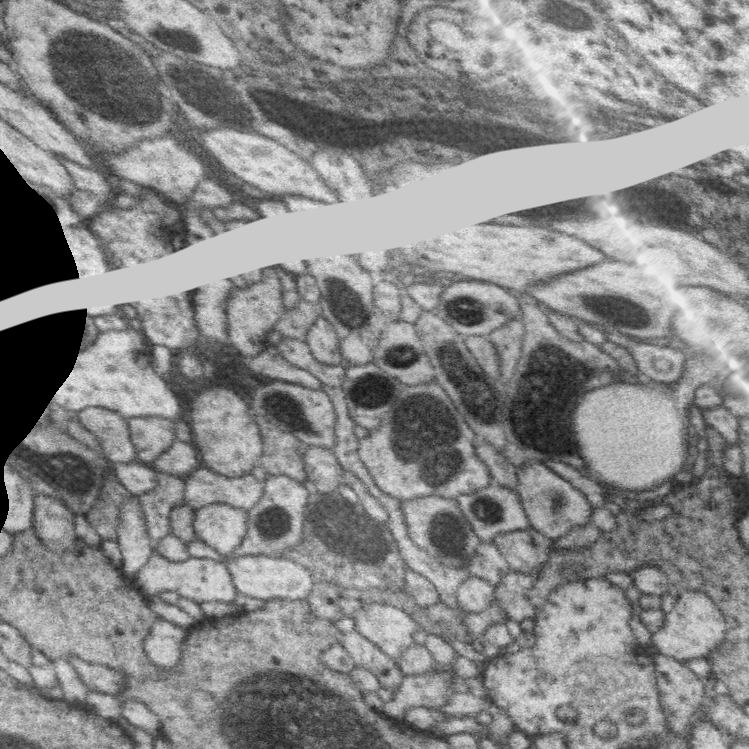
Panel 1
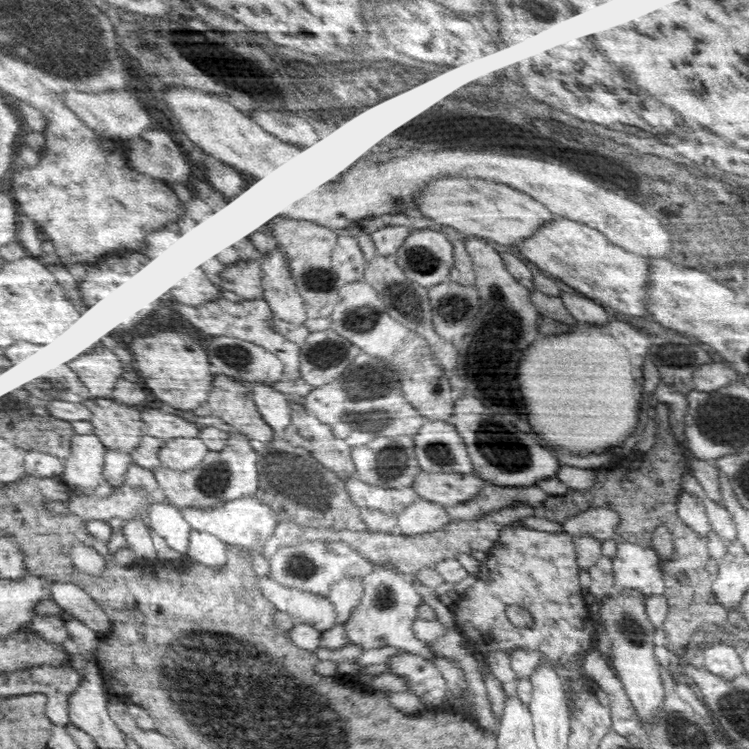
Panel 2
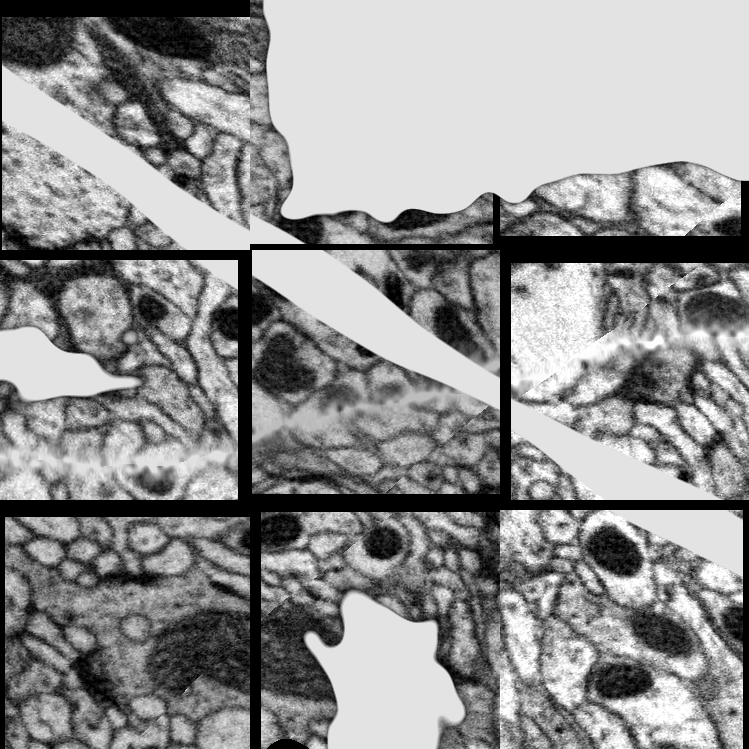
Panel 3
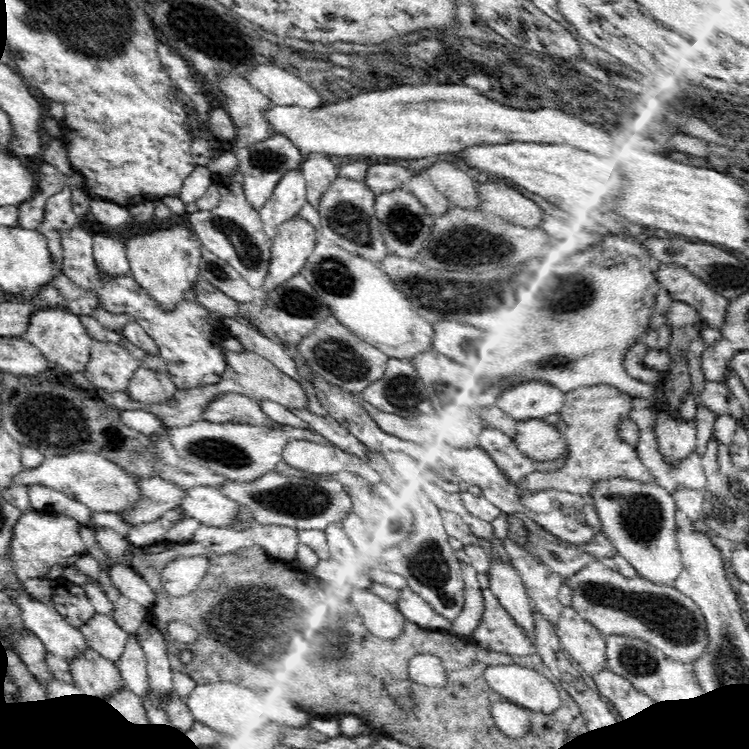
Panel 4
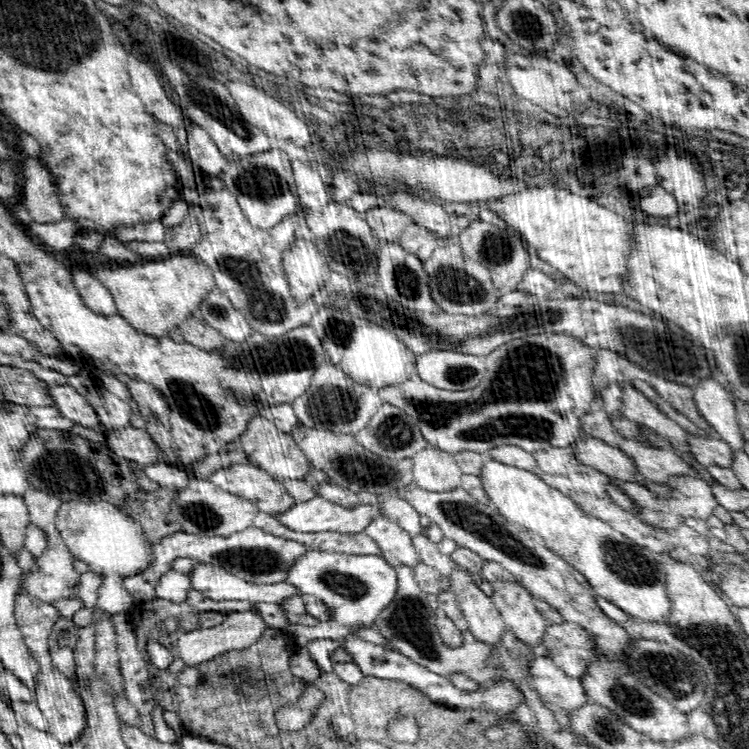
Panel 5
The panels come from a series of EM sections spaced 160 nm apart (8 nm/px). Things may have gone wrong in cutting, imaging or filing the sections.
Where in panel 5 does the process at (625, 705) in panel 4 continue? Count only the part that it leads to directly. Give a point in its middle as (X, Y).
(599, 726)

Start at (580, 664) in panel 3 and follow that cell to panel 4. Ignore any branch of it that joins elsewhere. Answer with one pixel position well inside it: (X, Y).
(583, 642)

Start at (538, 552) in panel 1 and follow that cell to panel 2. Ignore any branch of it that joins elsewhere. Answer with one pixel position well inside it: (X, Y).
(445, 489)

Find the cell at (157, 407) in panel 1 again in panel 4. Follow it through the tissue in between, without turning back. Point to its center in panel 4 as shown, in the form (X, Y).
(16, 257)

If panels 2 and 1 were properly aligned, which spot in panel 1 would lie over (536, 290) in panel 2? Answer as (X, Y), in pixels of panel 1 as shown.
(587, 338)

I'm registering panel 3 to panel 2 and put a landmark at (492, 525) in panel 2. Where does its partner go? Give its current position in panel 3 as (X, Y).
(486, 447)

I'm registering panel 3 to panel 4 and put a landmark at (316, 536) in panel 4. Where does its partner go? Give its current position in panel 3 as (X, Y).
(270, 563)

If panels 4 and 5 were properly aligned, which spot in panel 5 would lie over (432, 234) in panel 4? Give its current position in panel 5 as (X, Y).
(427, 281)

